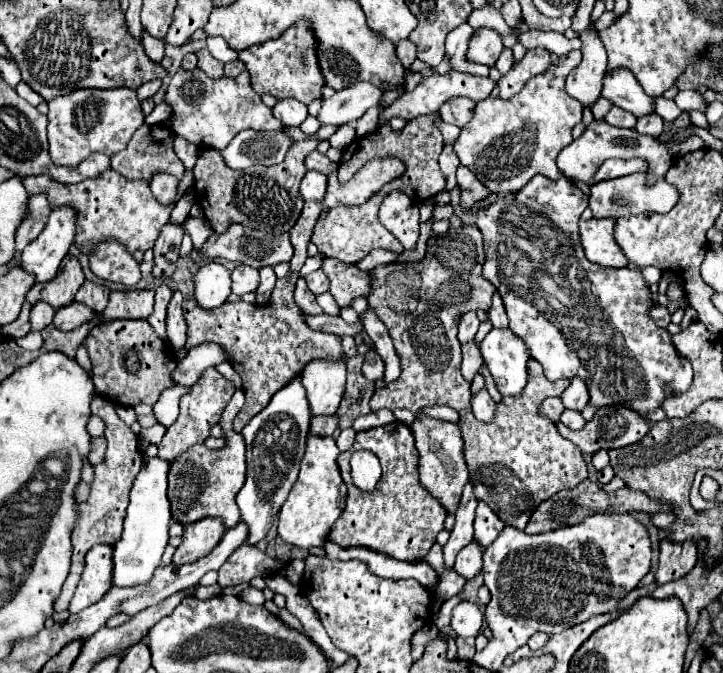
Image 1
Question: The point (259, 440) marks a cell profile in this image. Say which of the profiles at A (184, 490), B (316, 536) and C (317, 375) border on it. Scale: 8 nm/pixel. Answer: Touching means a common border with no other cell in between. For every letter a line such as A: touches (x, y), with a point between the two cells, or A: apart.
A: touches (235, 503)
B: touches (296, 478)
C: touches (305, 396)

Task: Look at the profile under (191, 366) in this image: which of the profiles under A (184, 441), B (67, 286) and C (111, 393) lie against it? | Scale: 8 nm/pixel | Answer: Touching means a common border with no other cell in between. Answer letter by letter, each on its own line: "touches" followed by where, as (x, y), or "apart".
A: touches (200, 375)
B: apart
C: touches (173, 371)

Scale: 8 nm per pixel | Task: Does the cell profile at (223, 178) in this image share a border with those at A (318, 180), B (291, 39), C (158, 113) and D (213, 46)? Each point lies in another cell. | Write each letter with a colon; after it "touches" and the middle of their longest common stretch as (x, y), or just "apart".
A: touches (299, 186)
B: apart
C: apart
D: apart

